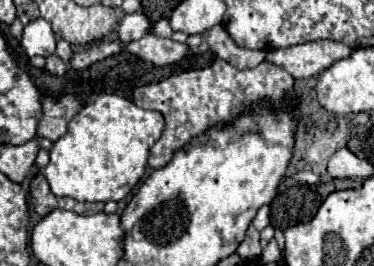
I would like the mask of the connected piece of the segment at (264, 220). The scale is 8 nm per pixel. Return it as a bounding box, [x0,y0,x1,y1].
[252,205,270,231]

